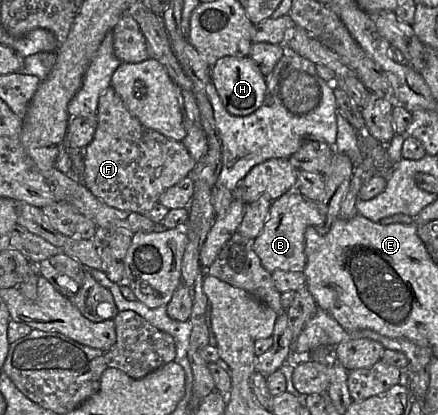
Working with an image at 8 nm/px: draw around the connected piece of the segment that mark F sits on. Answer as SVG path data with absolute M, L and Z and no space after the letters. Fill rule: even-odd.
M109 86L99 98L97 128L91 142L83 149L83 159L82 183L85 187L105 204L137 213L148 212L159 203L160 197L167 189L189 177L196 165L181 141L173 140L143 126L131 115L112 86Z

